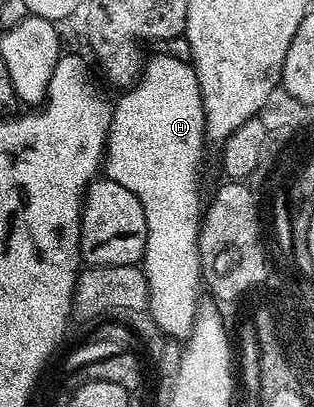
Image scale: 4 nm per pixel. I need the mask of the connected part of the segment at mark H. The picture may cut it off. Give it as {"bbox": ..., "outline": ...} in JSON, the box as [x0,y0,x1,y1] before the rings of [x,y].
{"bbox":[103,55,207,341],"outline":[[[153,55],[144,60],[141,77],[124,92],[118,103],[112,104],[113,116],[109,136],[105,142],[103,160],[104,178],[123,185],[139,197],[143,205],[143,217],[147,217],[147,245],[143,270],[147,277],[148,313],[168,338],[183,341],[188,338],[197,315],[199,289],[202,290],[201,258],[199,257],[199,233],[203,199],[197,188],[197,174],[201,171],[201,154],[207,148],[205,114],[201,104],[201,86],[197,73],[188,62],[173,55]]]}

